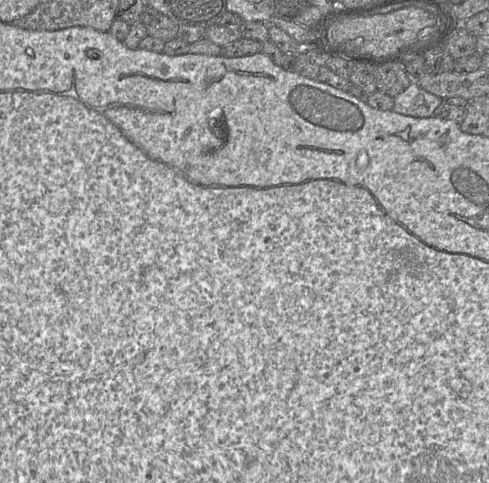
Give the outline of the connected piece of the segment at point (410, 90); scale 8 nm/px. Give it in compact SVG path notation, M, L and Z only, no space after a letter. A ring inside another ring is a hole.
M412 82L408 88L394 97L393 111L402 115L427 118L434 115L443 100Z

